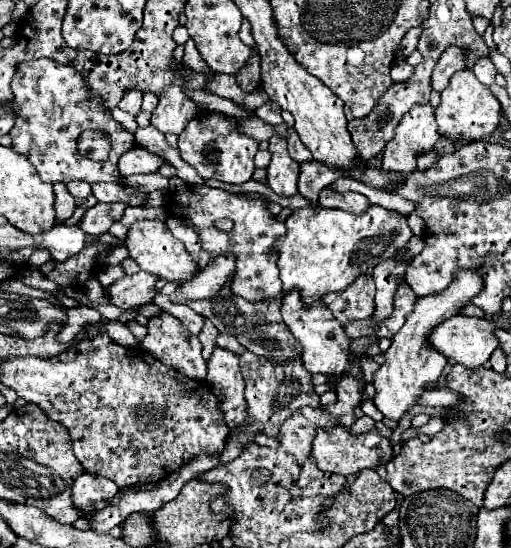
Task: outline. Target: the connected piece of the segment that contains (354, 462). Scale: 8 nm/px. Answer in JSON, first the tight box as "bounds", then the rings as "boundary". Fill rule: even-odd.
{"bounds":[312,428,392,474],"boundary":[[[332,428],[332,432],[318,432],[316,440],[312,442],[312,460],[316,460],[316,466],[324,472],[334,474],[358,474],[362,468],[376,468],[378,460],[384,458],[386,462],[392,458],[392,448],[388,438],[384,438],[376,428],[352,436],[344,428]]]}

